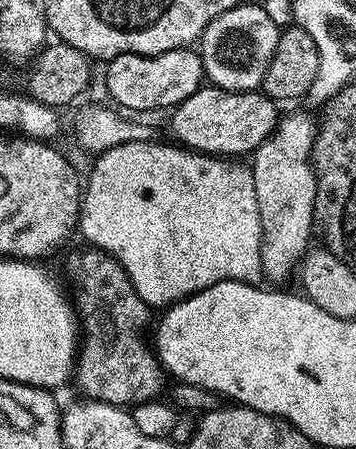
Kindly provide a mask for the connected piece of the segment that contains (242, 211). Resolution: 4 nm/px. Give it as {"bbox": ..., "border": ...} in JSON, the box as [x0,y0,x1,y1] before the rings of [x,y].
{"bbox":[78,140,264,308],"border":[[[156,140],[143,143],[123,143],[119,147],[109,148],[100,153],[94,160],[95,167],[91,175],[86,175],[85,189],[81,194],[81,205],[79,208],[78,233],[83,233],[84,243],[90,244],[94,249],[104,250],[109,256],[119,261],[121,268],[125,270],[137,296],[145,300],[152,308],[166,308],[175,302],[187,298],[191,294],[201,292],[218,282],[249,282],[259,284],[264,281],[263,265],[261,264],[261,240],[263,229],[257,212],[257,192],[253,188],[253,176],[250,165],[241,163],[239,160],[228,160],[223,156],[212,156],[201,154],[194,150],[182,148],[177,144],[162,146],[162,141]]]}

